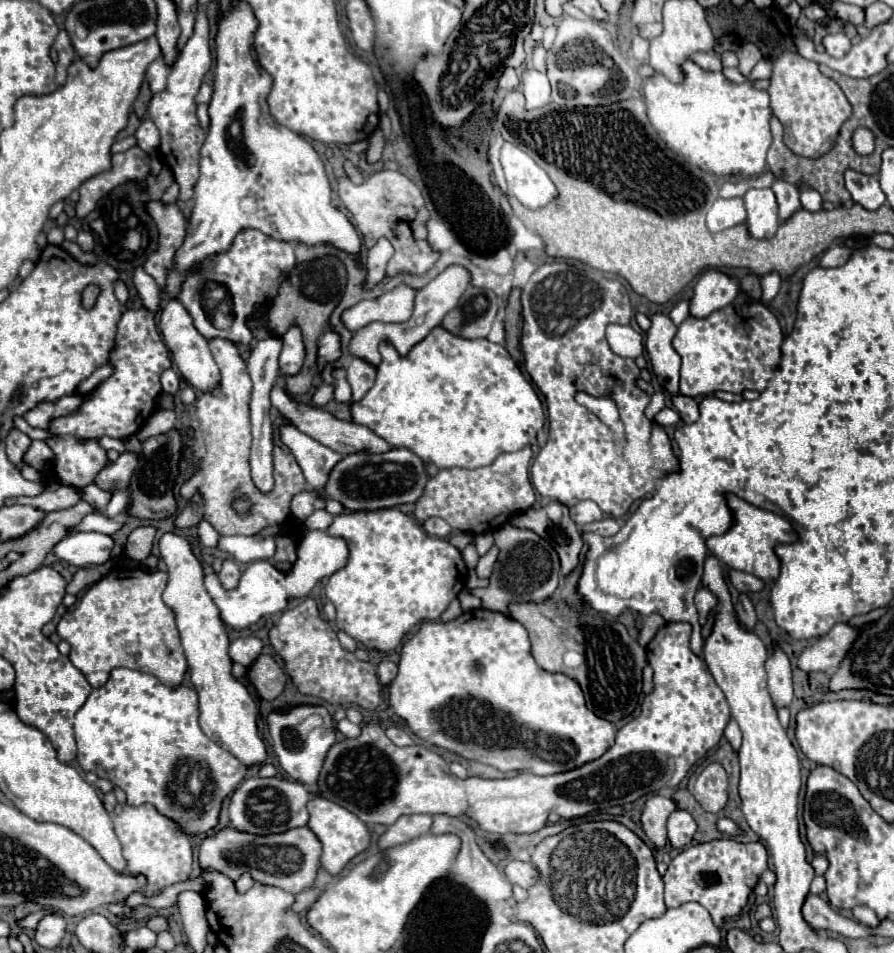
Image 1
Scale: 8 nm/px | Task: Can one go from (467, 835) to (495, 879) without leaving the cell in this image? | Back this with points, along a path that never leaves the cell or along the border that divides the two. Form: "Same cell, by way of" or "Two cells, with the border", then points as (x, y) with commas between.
Same cell, by way of (469, 872)

